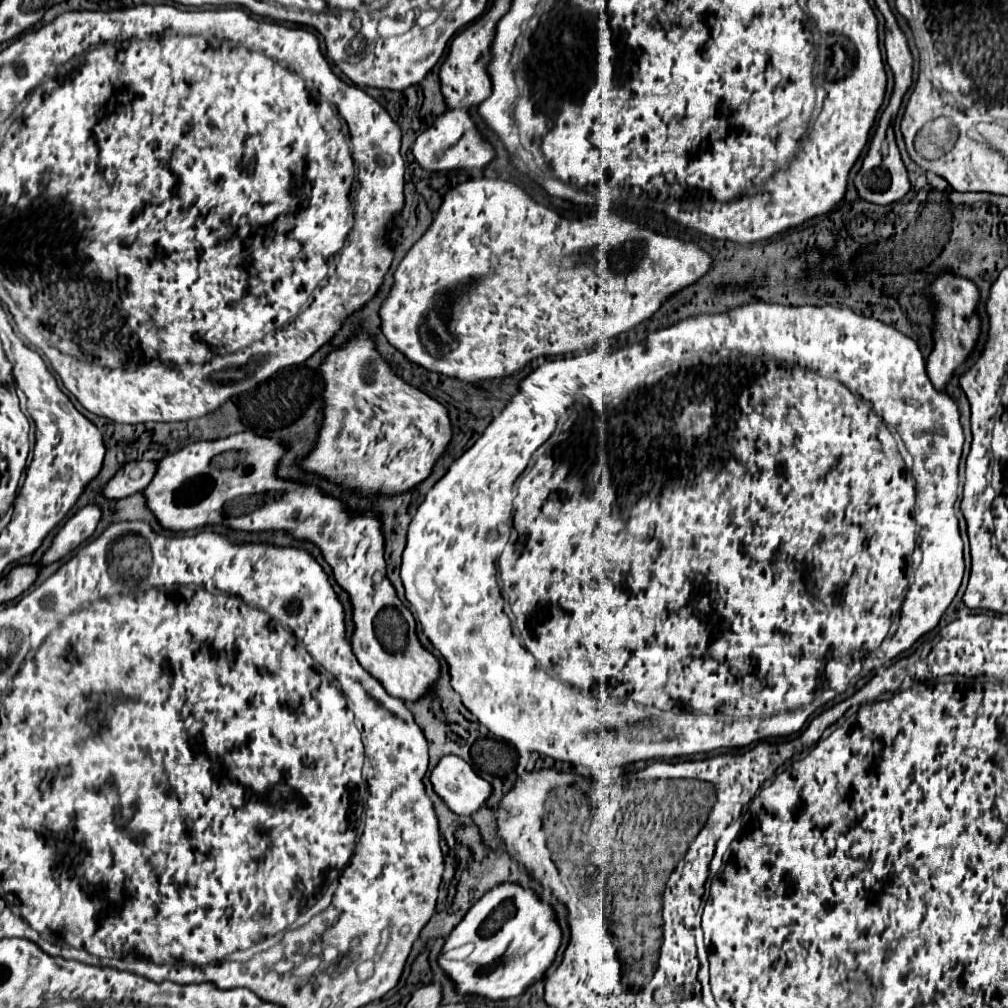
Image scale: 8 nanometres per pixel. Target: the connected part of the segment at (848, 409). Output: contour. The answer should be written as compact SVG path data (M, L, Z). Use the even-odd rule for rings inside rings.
M748 303L748 305L742 305L742 307L738 307L738 309L734 309L734 311L730 311L730 313L715 313L715 314L704 314L704 315L700 315L700 317L688 317L688 319L684 319L684 321L680 321L680 323L676 323L676 325L672 325L672 327L668 327L668 329L660 329L660 331L654 331L654 333L650 333L650 335L648 335L648 337L646 337L646 341L642 341L642 343L636 343L636 345L626 345L626 343L624 343L624 345L623 345L623 346L621 346L621 347L620 347L620 351L616 351L616 352L614 352L614 353L612 353L612 351L610 351L610 353L608 353L608 351L610 351L610 349L600 349L600 347L596 347L596 348L595 348L595 347L593 347L593 348L591 348L591 349L589 349L589 351L582 351L582 353L578 353L578 355L572 355L572 357L565 357L565 356L564 356L564 359L566 359L566 365L564 365L564 367L566 367L566 389L558 389L558 387L546 387L546 385L544 385L544 387L542 387L542 379L540 379L540 367L538 367L538 369L536 369L536 371L534 371L534 373L530 373L530 375L528 375L528 377L526 377L526 379L524 379L524 381L522 381L522 385L520 385L520 393L518 393L518 395L514 395L514 397L512 397L512 401L510 401L510 403L508 403L508 407L506 407L506 409L504 409L504 411L502 411L502 413L500 413L500 415L498 415L498 417L496 417L496 419L494 419L494 421L492 421L492 423L490 423L490 425L488 425L488 429L486 429L486 431L484 431L484 435L482 435L482 437L480 437L480 439L478 439L478 441L476 441L476 443L474 443L474 445L472 445L472 447L470 447L470 449L468 449L468 451L466 451L466 453L464 453L464 455L462 455L462 457L460 457L460 459L456 459L456 461L454 461L454 463L452 463L452 467L450 467L450 471L448 471L448 475L444 475L444 477L442 477L442 479L440 479L440 481L438 481L438 483L436 483L436 485L434 485L434 487L432 487L432 489L430 489L430 491L428 491L428 495L426 495L426 499L424 499L424 503L422 503L422 505L420 505L420 507L418 507L418 511L416 511L416 515L414 515L414 519L412 519L412 523L410 523L410 527L408 527L408 545L406 545L406 549L404 549L404 555L402 555L402 567L400 567L400 577L402 577L402 583L404 583L404 589L406 589L406 599L408 599L408 603L410 603L410 605L412 605L412 609L414 609L414 611L416 611L416 613L418 613L418 621L420 621L420 623L422 623L422 631L424 631L424 635L426 635L426 637L428 637L428 639L430 639L430 641L432 641L432 643L434 643L434 647L436 647L436 649L438 649L438 651L440 651L440 653L442 653L442 655L444 655L444 659L446 659L446 661L448 661L448 665L450 665L450 675L452 675L452 681L450 681L450 683L452 683L452 687L454 687L454 691L456 691L456 693L458 693L458 695L460 695L460 697L462 697L462 703L464 703L464 705L466 705L466 707L468 707L468 709L470 709L470 713L472 713L472 715L474 715L474 717L478 717L478 721L480 721L480 723L482 723L482 725L486 725L486 727L488 727L488 729L490 729L490 731L492 731L492 733L494 733L494 735L498 735L498 737L502 737L502 739L506 739L506 741L510 741L510 743L514 743L514 747L515 747L515 749L516 749L516 750L517 750L517 751L518 751L518 752L529 752L529 753L531 753L531 752L536 752L536 753L540 753L540 755L548 755L548 757L552 757L552 759L560 759L560 761L568 761L568 763L574 763L574 765L584 765L584 767L620 767L620 765L628 765L628 763L636 763L636 761L642 761L642 759L662 759L662 757L666 757L666 759L672 759L672 757L684 757L684 755L692 755L692 753L708 753L708 751L714 751L714 749L722 749L722 747L746 747L746 745L750 745L750 743L754 743L754 741L762 741L762 739L768 739L768 737L784 737L784 735L792 735L792 733L796 733L796 731L800 731L800 729L802 729L802 725L804 725L804 723L806 723L806 719L808 719L808 717L810 717L810 715L812 715L812 713L814 713L814 711L816 711L816 707L822 707L822 705L826 705L826 703L828 703L828 701L832 701L832 699L834 699L834 697L836 697L836 695L839 695L839 694L842 694L842 693L844 693L844 692L845 692L845 691L846 691L846 690L847 690L847 689L848 689L848 688L849 688L849 687L851 687L851 686L853 686L853 685L855 685L855 683L856 683L856 681L857 681L857 680L859 680L859 679L860 679L860 678L863 678L863 677L864 677L864 676L866 676L866 675L867 675L867 674L868 674L868 672L867 672L867 670L866 670L866 669L865 669L865 668L866 668L866 667L864 667L864 666L863 666L863 660L864 660L864 657L866 657L866 655L868 655L868 653L872 653L872 651L876 651L876 649L878 649L878 647L880 647L880 651L882 651L882 653L884 653L884 659L892 659L892 657L890 657L890 655L900 655L900 653L902 653L902 651L906 651L906 649L910 649L910 647L912 647L912 643L914 643L914 641L916 641L916 639L920 639L920 637L922 637L922 635L924 635L924 633L928 633L928 631L930 631L930 629L934 629L934 627L936 627L936 625L938 625L938 621L940 621L940 617L942 617L942 613L944 613L944 611L946 611L946 609L948 609L948 605L950 605L950 603L952 603L952 599L954 599L954 597L956 597L956 593L958 593L958 587L960 587L960 583L962 583L962 575L964 575L964 559L962 559L962 539L960 539L960 527L958 527L958 517L956 517L956 501L958 501L958 486L959 486L959 477L958 477L958 471L959 471L959 464L960 464L960 460L961 460L961 457L962 457L962 449L963 449L963 445L964 445L964 441L965 441L965 436L964 436L964 432L963 432L963 428L962 428L962 425L960 425L960 419L958 419L958 417L960 417L960 415L958 415L958 407L956 407L956 403L954 403L954 401L952 401L952 397L950 397L950 395L946 395L946 393L940 393L940 391L936 391L936 389L934 389L934 387L932 387L932 383L930 383L930 379L928 379L928 373L926 373L926 361L924 361L924 357L922 357L922 353L920 353L920 349L918 349L918 345L916 345L916 341L912 341L912 339L910 339L910 337L906 337L906 335L904 335L904 333L900 333L900 331L896 331L896 329L894 329L894 327L890 327L890 325L884 325L884 323L882 323L882 321L876 321L876 319L870 319L870 317L862 317L862 315L856 315L856 313L854 313L854 311L852 311L852 309L840 309L840 307L832 307L832 305L822 305L822 307L810 307L810 305L804 305L804 307L792 307L792 305L776 305L776 303ZM752 355L772 355L772 359L752 359ZM574 399L579 399L579 402L585 402L585 410L587 410L587 411L580 411L580 405L578 405L578 403L576 403L576 407L572 407L572 409L574 409L574 415L572 415L572 417L570 417L570 419L568 419L568 421L566 421L566 423L564 423L564 429L562 429L562 433L560 433L560 435L558 435L558 443L556 443L556 441L552 441L552 443L548 443L548 441L550 441L550 439L552 439L552 435L554 435L554 429L556 429L556 425L554 425L554 419L556 419L556 423L558 423L558 421L560 421L560 417L562 417L562 415L566 415L566 411L568 411L568 407L571 407L571 406L572 406L572 405L574 405ZM546 443L548 443L548 447L544 447L544 453L542 453L542 457L540 457L540 459L538 459L538 461L536 461L536 465L534 465L534 467L532 467L532 469L530 469L530 471L526 471L526 469L528 469L528 465L530 465L530 459L532 459L532 455L534 455L534 453L536 453L536 451L538 451L538 449L540 449L540 447L542 447L542 445L546 445ZM916 541L918 541L918 547L920 547L920 551L922 551L922 563L920 563L920 567L918 567L918 569L916 569L916 573L914 573L914 581L912 581L912 583L910 583L910 579L908 579L908 557L910 557L910 555L912 555L912 553L914 553L914 549L916 549ZM662 551L664 551L664 553L666 553L666 555L668 555L668 561L670 561L670 565L668 565L668 569L666 569L666 571L660 571L660 569L658 569L658 567L660 567L660 565L658 565L658 563L660 563L660 559L662 559ZM498 571L500 571L500 577L502 577L502 581L504 581L504 587L502 587L502 589L504 589L504 593L506 593L506 595L508 595L508 601L510 601L510 605L512 605L512 611L514 611L514 615L516 615L516 625L518 625L518 633L516 633L516 631L514 631L514 629L512 629L512 625L510 625L510 619L508 619L508 615L506 615L506 613L504 613L504 597L502 597L502 591L500 591L500 585L498 585ZM898 613L900 613L900 627L898 627L898 631L896 631L896 633L894 633L894 637L888 637L888 639L885 639L885 638L886 638L886 635L888 635L888 631L886 631L886 629L888 629L888 627L890 627L890 625L892 625L892 621L894 621L894 617L896 617L896 615L898 615ZM616 697L618 697L618 699L632 699L632 701L634 701L634 703L638 703L638 705L646 705L646 707L634 707L634 705L632 705L632 710L626 710L626 706L625 706L625 704L623 704L623 703L624 703L624 702L622 702L622 701L620 701L620 700L618 700L618 699L617 699L617 698L616 698Z

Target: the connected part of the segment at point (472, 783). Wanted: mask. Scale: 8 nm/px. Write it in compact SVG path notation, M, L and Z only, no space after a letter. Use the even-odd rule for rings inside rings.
M456 755L442 757L432 771L430 781L434 791L456 815L476 813L492 795L492 785L478 777L472 767Z

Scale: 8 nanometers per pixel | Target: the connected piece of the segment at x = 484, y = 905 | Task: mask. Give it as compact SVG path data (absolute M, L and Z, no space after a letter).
M500 883L500 887L492 887L486 891L464 915L464 919L454 927L450 937L446 939L438 963L456 983L456 989L462 993L476 993L492 1001L502 1001L510 997L518 997L532 983L542 979L546 969L552 965L554 955L562 943L562 929L548 921L548 911L554 911L548 903L544 903L538 893L520 883Z

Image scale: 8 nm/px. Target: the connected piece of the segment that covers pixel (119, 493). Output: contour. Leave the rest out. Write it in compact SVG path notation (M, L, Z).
M130 461L126 463L104 487L104 497L108 499L122 499L130 497L138 491L144 491L148 483L156 475L158 461Z

